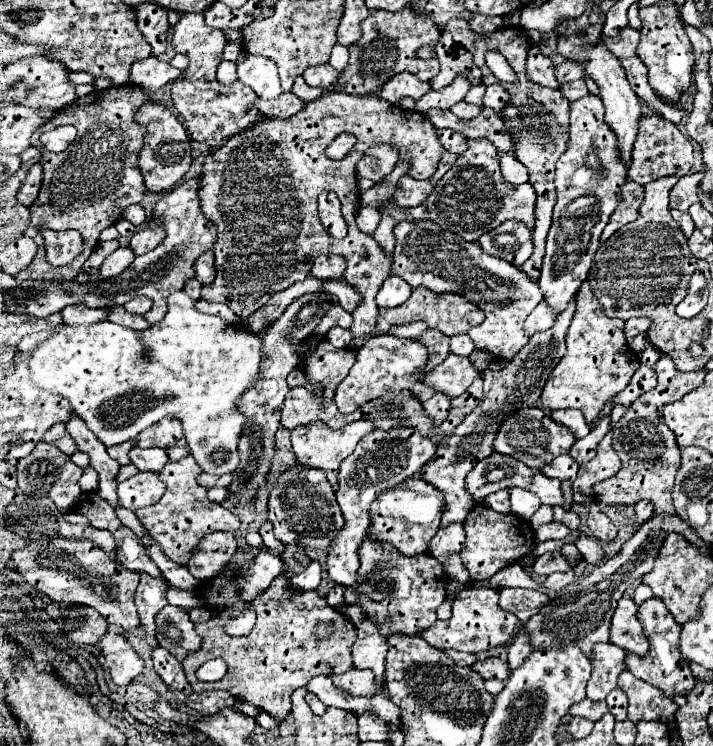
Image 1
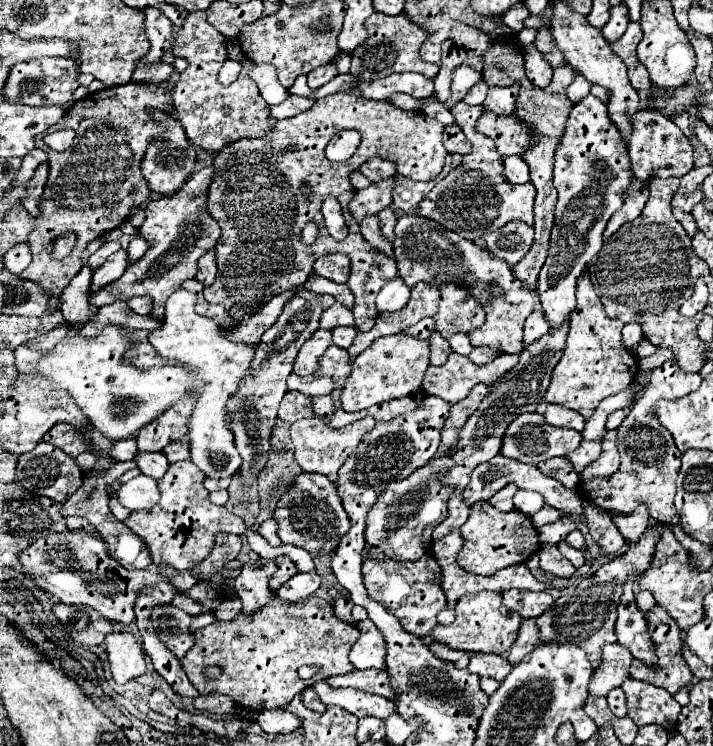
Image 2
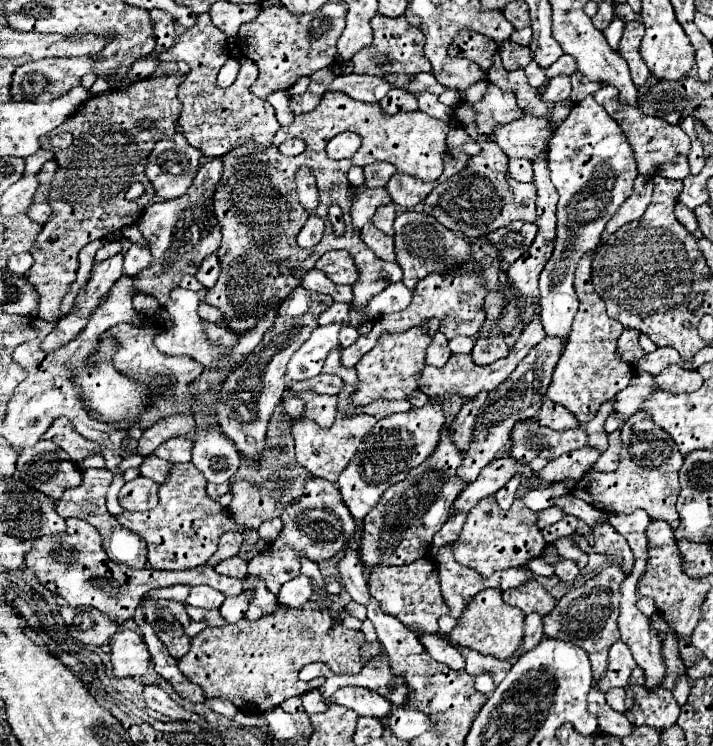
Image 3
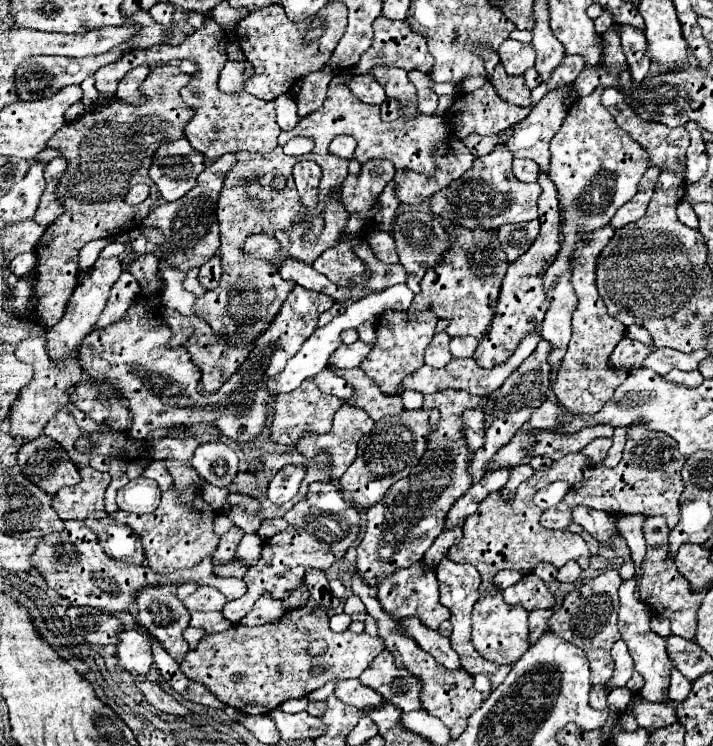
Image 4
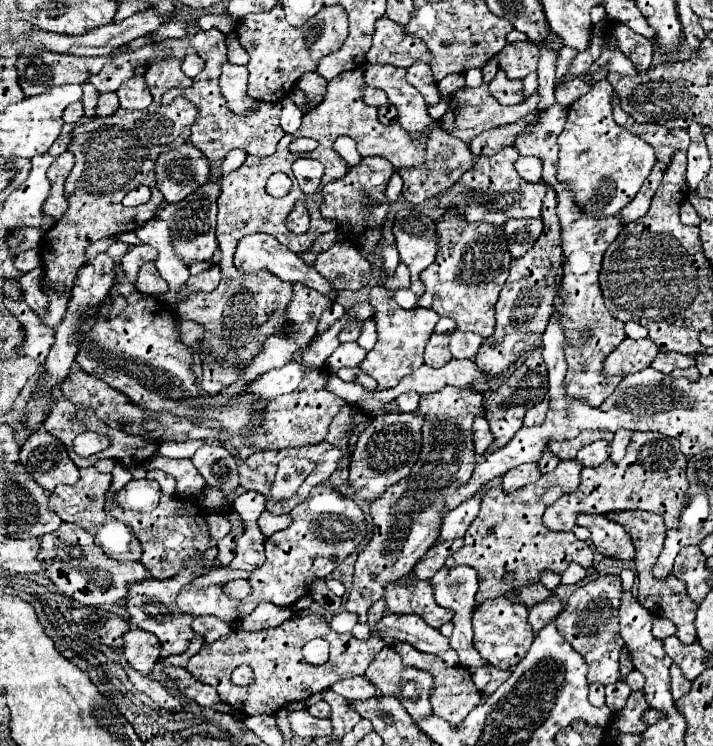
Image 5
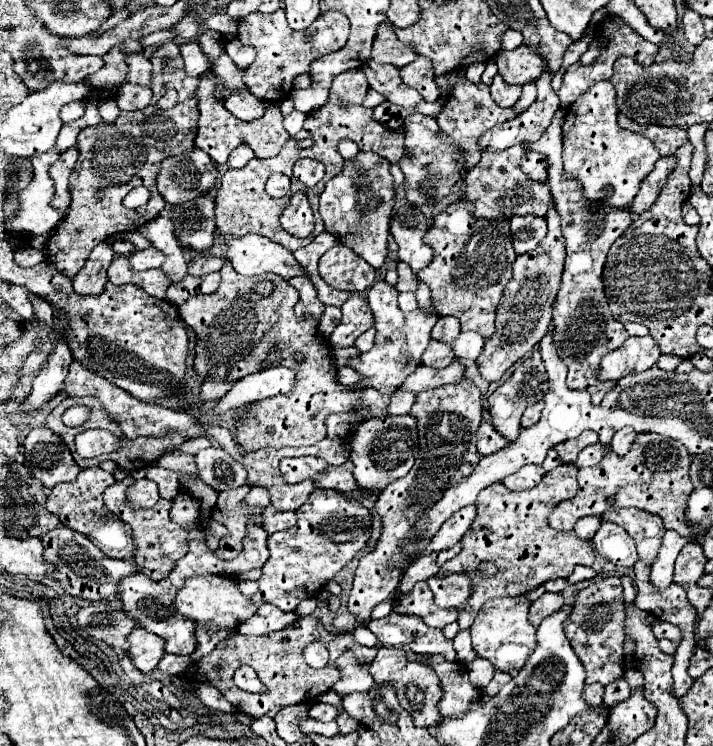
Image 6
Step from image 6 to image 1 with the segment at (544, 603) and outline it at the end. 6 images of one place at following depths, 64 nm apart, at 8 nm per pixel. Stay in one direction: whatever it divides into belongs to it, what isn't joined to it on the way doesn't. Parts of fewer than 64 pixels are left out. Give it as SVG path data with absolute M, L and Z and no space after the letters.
M520 626L518 632L516 632L514 642L508 646L508 666L510 666L510 670L518 668L518 666L526 660L526 656L528 656L530 652L532 652L532 646L530 646L530 634L524 632L524 628Z

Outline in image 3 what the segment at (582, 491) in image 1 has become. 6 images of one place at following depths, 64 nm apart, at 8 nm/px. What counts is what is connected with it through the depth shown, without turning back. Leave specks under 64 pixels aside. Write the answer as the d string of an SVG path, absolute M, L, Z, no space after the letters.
M614 430L608 438L610 438L608 450L594 464L594 468L600 470L600 472L612 472L618 466L618 454L620 454L620 446L622 446L622 442L620 442L620 430Z

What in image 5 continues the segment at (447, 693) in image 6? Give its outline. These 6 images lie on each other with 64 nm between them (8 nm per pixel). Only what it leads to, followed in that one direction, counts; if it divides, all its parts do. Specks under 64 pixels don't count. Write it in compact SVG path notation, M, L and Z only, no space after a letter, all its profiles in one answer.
M396 644L394 648L396 648L396 652L400 652L404 664L410 664L410 666L416 666L420 670L432 672L436 684L434 684L434 694L432 694L432 700L430 702L432 702L432 710L434 710L436 716L448 720L450 724L460 724L468 716L468 712L480 704L482 694L480 694L480 690L474 688L472 676L470 676L470 672L466 668L462 668L462 666L448 668L448 666L444 666L444 662L436 654L416 652L410 644Z

